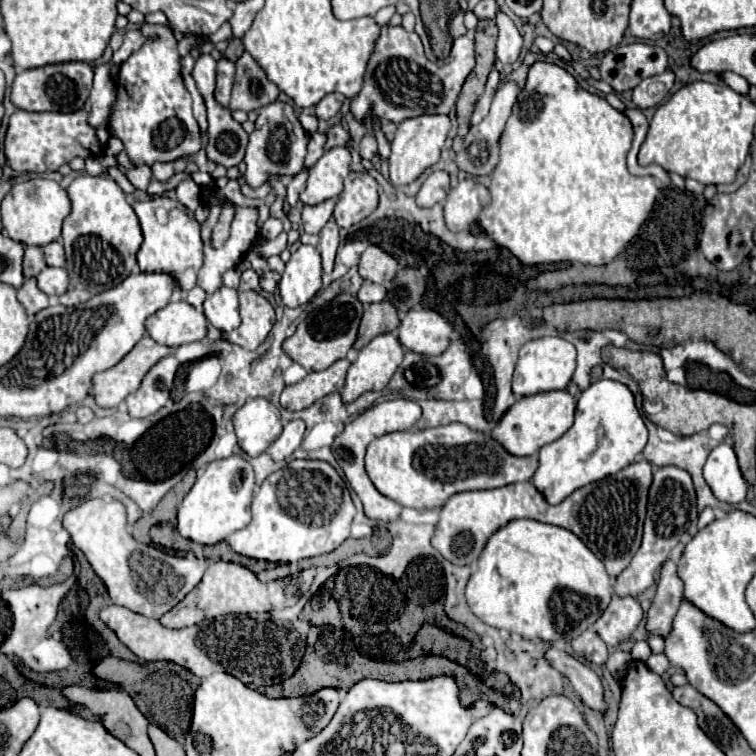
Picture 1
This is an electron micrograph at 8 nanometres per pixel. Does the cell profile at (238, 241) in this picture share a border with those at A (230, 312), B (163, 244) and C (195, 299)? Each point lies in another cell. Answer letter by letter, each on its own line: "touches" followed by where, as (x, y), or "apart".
A: touches (215, 290)
B: touches (202, 254)
C: touches (202, 288)

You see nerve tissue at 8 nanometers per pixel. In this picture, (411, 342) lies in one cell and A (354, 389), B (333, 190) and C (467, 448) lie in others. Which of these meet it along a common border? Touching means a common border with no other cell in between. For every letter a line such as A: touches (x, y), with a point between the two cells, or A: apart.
A: touches (399, 342)
B: apart
C: apart

